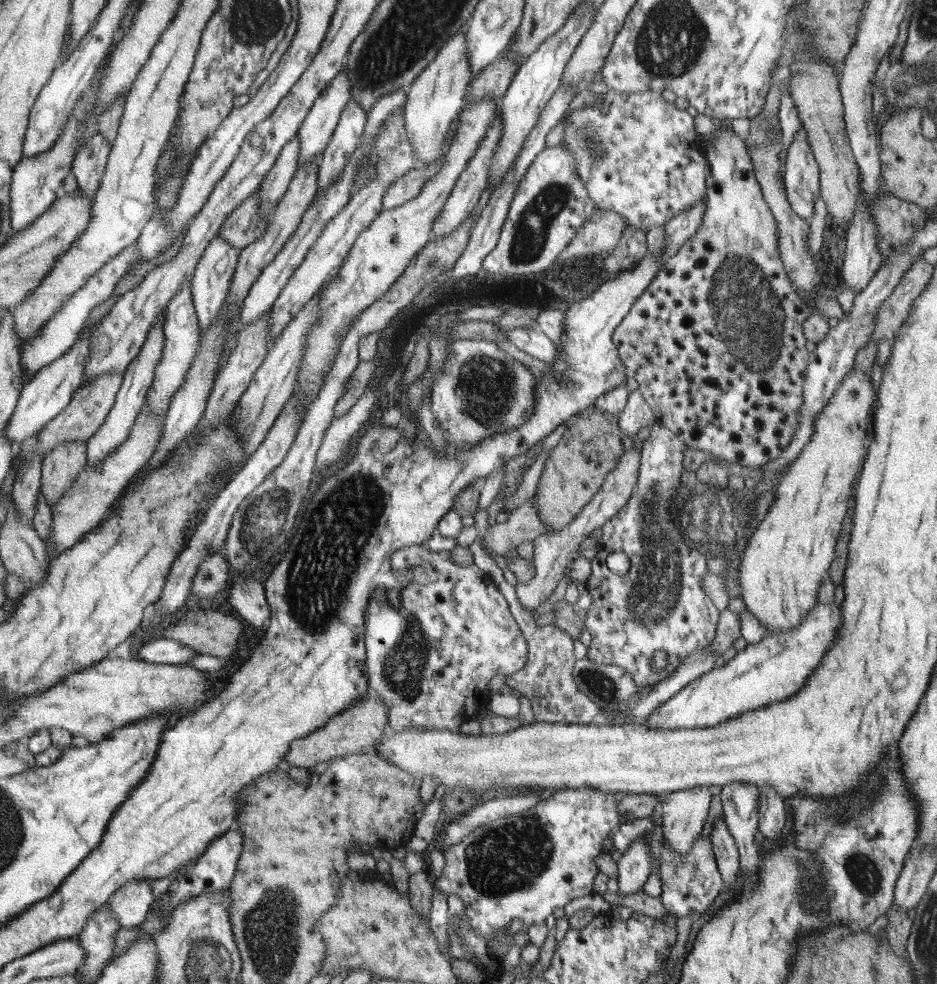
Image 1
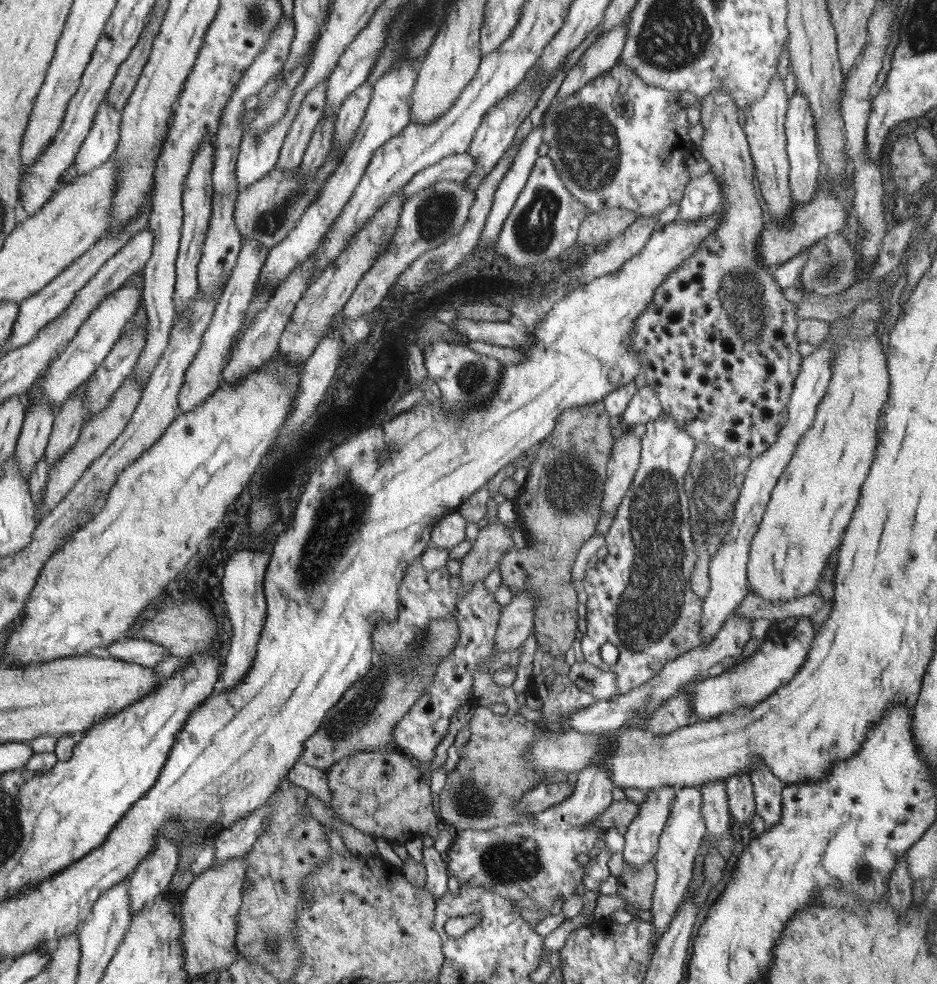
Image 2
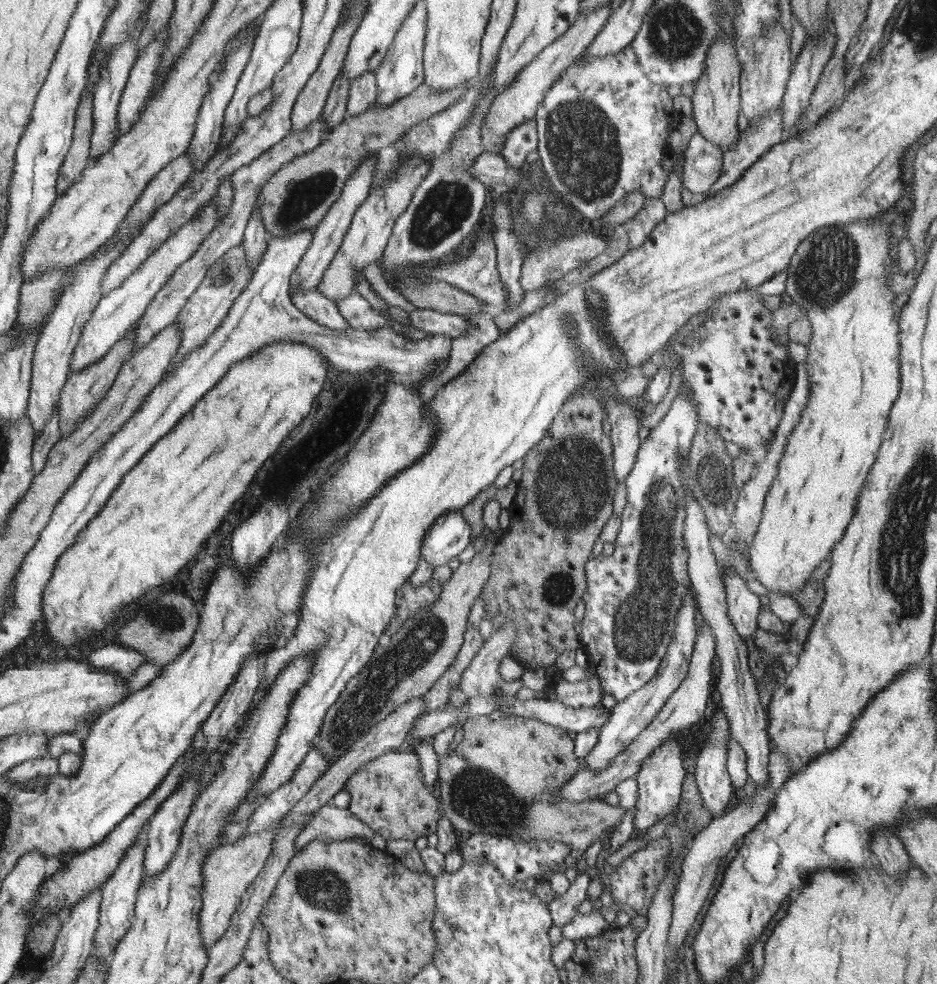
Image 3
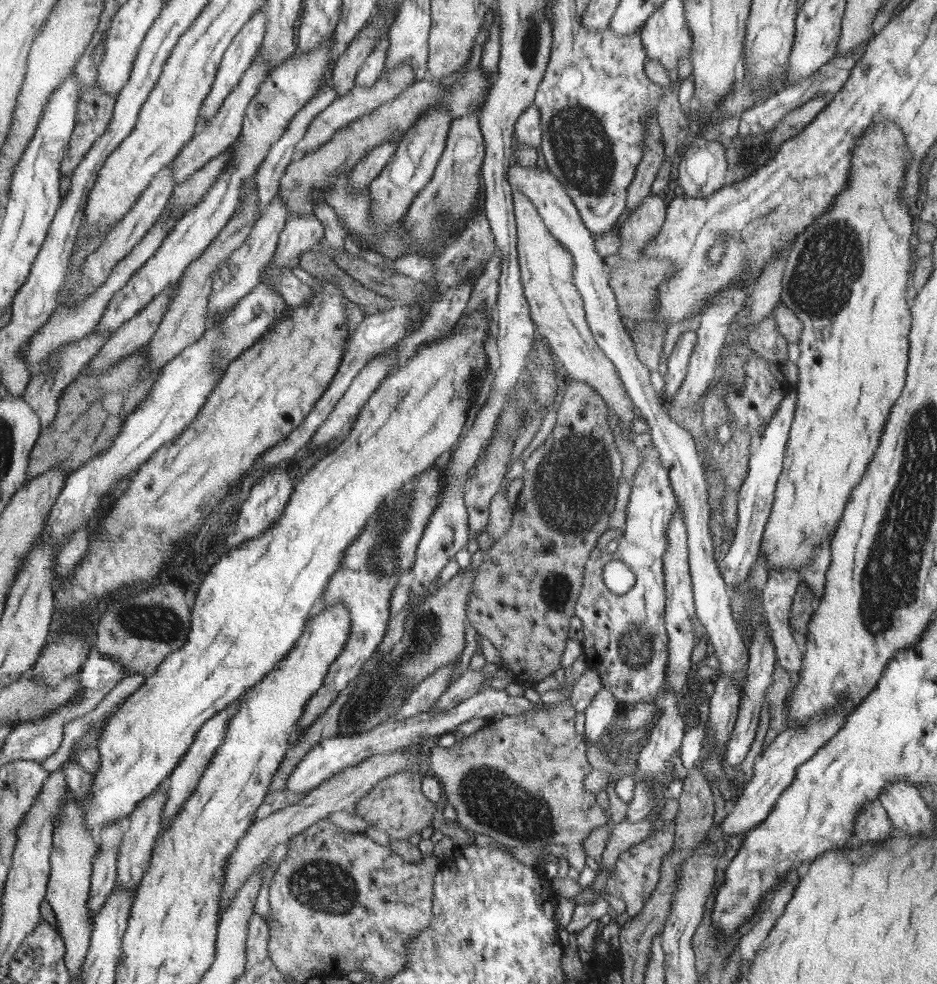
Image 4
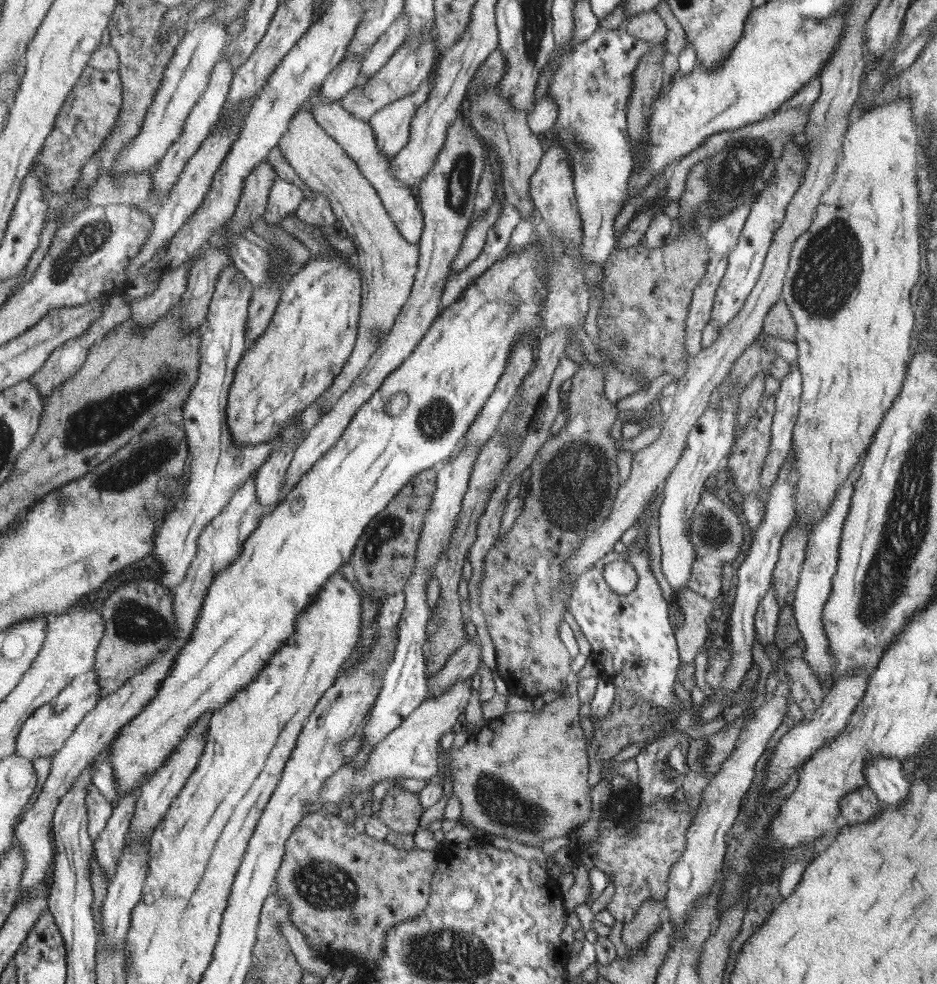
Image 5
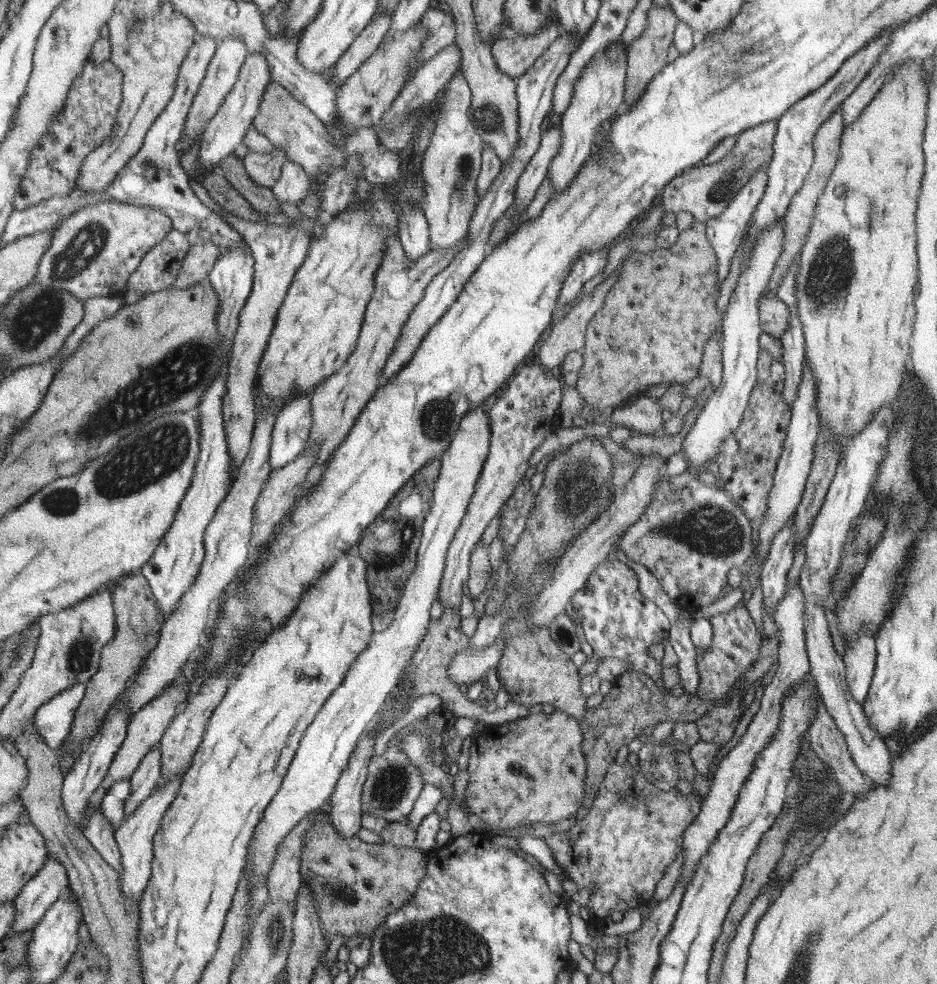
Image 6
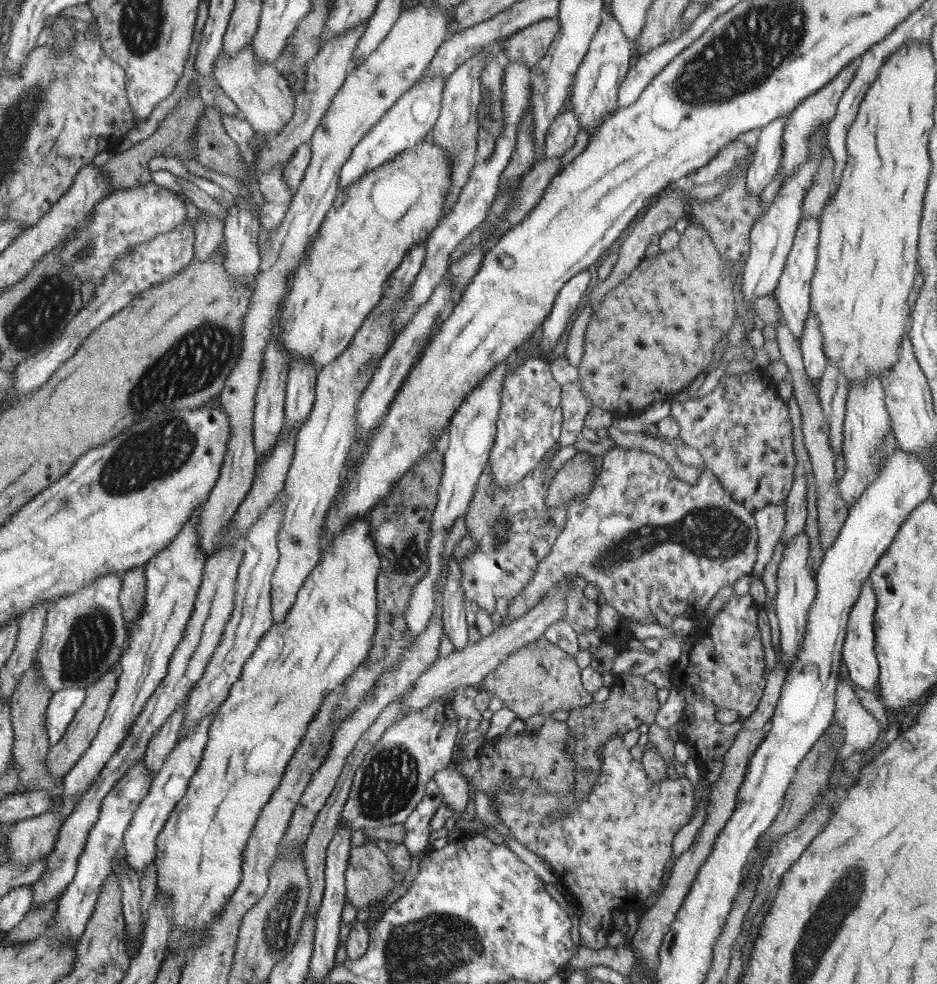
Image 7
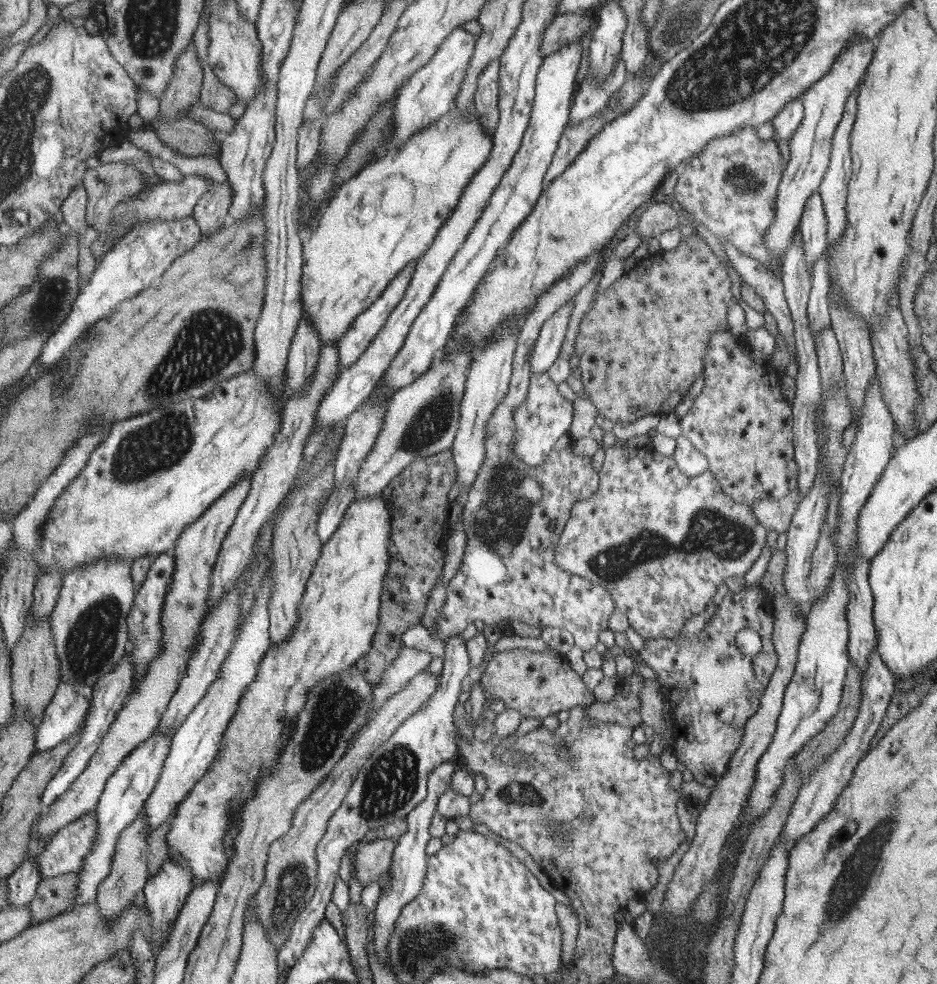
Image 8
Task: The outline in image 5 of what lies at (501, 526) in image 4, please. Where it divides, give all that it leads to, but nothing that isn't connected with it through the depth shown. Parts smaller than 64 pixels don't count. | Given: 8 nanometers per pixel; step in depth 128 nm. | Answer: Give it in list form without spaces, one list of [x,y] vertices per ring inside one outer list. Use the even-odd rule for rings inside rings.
[[[564,356],[558,366],[556,367],[555,374],[553,376],[553,385],[548,387],[545,397],[543,398],[543,403],[541,404],[541,409],[537,414],[537,425],[533,431],[530,431],[521,442],[519,451],[517,455],[509,462],[507,469],[501,474],[500,479],[497,482],[497,487],[495,491],[491,494],[489,501],[487,502],[487,507],[485,508],[483,515],[479,518],[479,525],[477,530],[477,539],[474,544],[470,547],[468,555],[468,561],[472,566],[472,577],[468,582],[468,592],[470,596],[470,608],[472,614],[469,617],[473,625],[476,627],[477,637],[480,639],[480,645],[482,647],[482,656],[484,663],[492,670],[497,668],[497,654],[495,651],[494,643],[490,638],[490,633],[488,633],[488,625],[486,625],[486,619],[482,614],[481,609],[478,607],[480,603],[480,584],[482,578],[486,576],[486,556],[489,554],[489,550],[495,546],[495,542],[499,538],[500,532],[500,520],[502,520],[502,515],[504,514],[504,508],[506,508],[506,496],[508,496],[508,490],[512,486],[512,482],[516,480],[516,477],[526,470],[532,464],[532,461],[538,456],[540,447],[549,439],[549,431],[554,419],[559,416],[560,406],[564,402],[563,391],[560,390],[559,386],[566,382],[568,378],[572,378],[574,373],[578,370],[578,365],[570,359],[568,356]]]

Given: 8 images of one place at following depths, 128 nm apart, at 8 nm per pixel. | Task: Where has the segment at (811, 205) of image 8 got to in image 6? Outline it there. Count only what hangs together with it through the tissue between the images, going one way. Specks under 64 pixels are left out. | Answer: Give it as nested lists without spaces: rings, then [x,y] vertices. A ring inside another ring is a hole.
[[[793,260],[787,273],[784,275],[780,286],[775,292],[788,306],[791,312],[791,325],[780,337],[783,342],[783,365],[785,377],[780,384],[779,391],[784,395],[787,404],[792,404],[797,399],[798,389],[802,382],[803,366],[805,360],[804,333],[800,319],[797,317],[795,284],[799,262]]]

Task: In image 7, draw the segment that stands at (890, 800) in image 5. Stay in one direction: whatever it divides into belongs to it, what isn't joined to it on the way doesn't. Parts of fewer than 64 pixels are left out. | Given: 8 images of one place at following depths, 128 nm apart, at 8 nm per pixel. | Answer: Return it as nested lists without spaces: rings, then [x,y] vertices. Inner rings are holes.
[[[871,376],[863,382],[850,384],[843,424],[844,476],[837,484],[841,500],[848,509],[862,496],[866,487],[872,484],[887,463],[890,456],[885,451],[885,442],[891,429],[891,418],[887,411],[885,390],[882,388],[880,377]],[[841,677],[837,678],[834,719],[843,728],[849,752],[868,752],[880,736],[878,720],[862,707],[854,690]]]

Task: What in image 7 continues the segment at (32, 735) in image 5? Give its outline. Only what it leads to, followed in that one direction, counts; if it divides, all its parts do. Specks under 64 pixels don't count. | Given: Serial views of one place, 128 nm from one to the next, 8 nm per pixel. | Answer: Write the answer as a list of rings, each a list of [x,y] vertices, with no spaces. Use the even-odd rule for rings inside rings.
[[[82,687],[66,688],[53,694],[51,704],[47,707],[46,720],[50,746],[62,740],[86,698],[86,690]]]

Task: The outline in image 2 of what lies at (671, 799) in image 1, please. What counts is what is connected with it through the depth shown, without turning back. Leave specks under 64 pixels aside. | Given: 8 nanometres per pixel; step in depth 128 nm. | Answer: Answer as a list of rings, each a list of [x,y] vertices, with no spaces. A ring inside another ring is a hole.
[[[697,787],[678,789],[671,813],[659,837],[659,852],[655,854],[658,867],[658,880],[655,882],[655,892],[650,911],[653,914],[652,924],[655,926],[655,938],[651,942],[655,948],[658,938],[664,934],[672,922],[685,893],[692,882],[694,858],[700,853],[699,846],[707,834],[705,820],[701,811],[703,803],[702,791]]]

